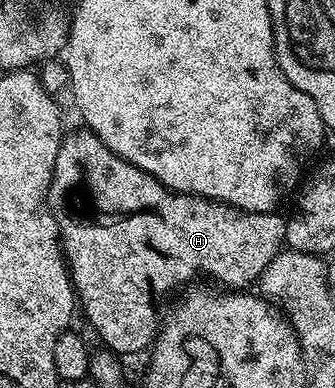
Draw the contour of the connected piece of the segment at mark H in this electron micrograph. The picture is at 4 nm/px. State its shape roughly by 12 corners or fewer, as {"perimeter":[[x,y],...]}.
{"perimeter":[[92,131],[47,206],[81,315],[146,352],[159,302],[247,289],[287,219],[180,195]]}

